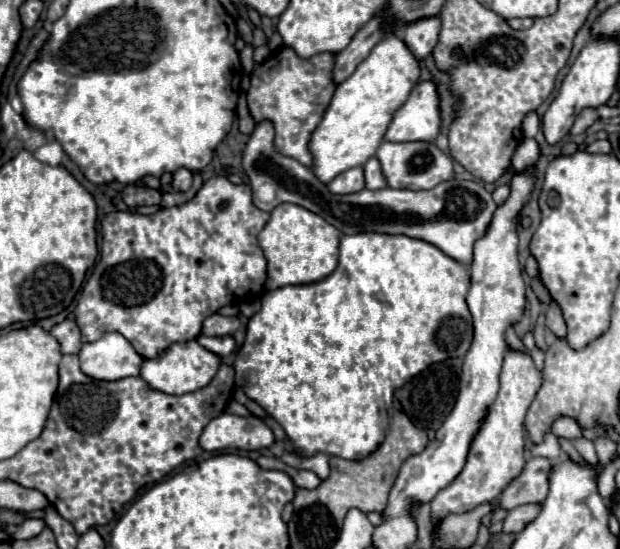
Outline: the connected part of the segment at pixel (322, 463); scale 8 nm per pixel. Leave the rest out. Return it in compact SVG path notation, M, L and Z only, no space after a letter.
M283 453L281 461L287 463L289 467L295 469L307 469L313 471L319 479L327 479L329 477L329 457L323 453L317 453L315 457L307 457L307 461L299 461L299 457L291 457L291 453Z

